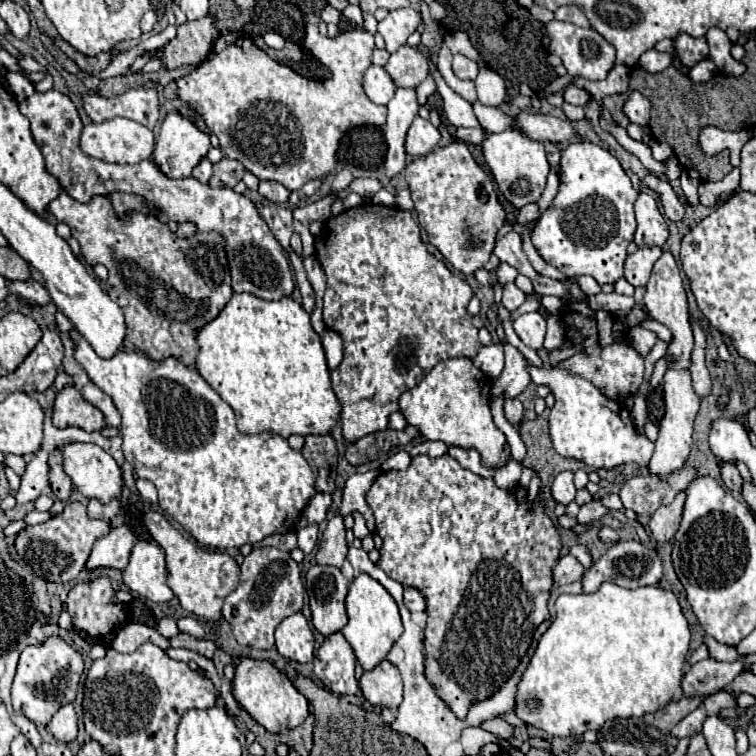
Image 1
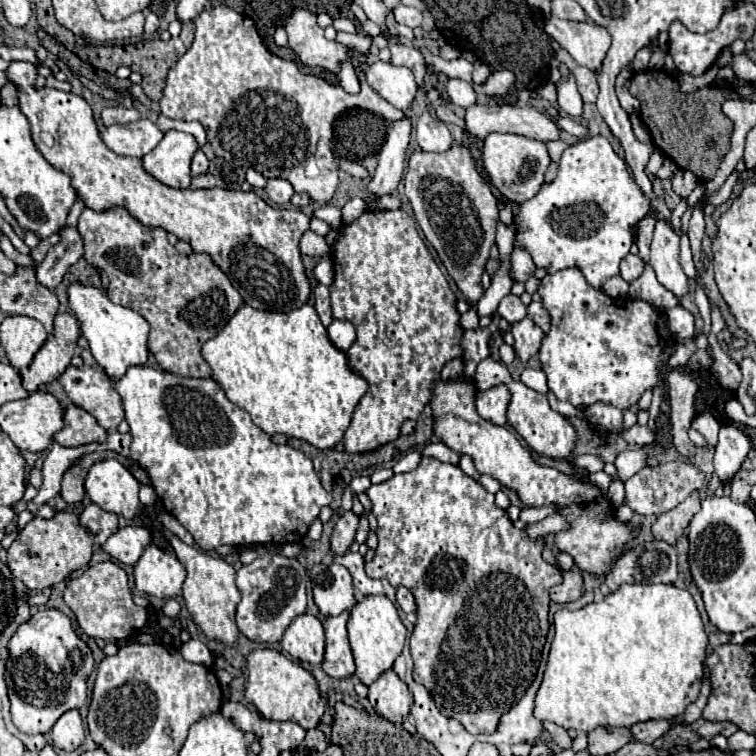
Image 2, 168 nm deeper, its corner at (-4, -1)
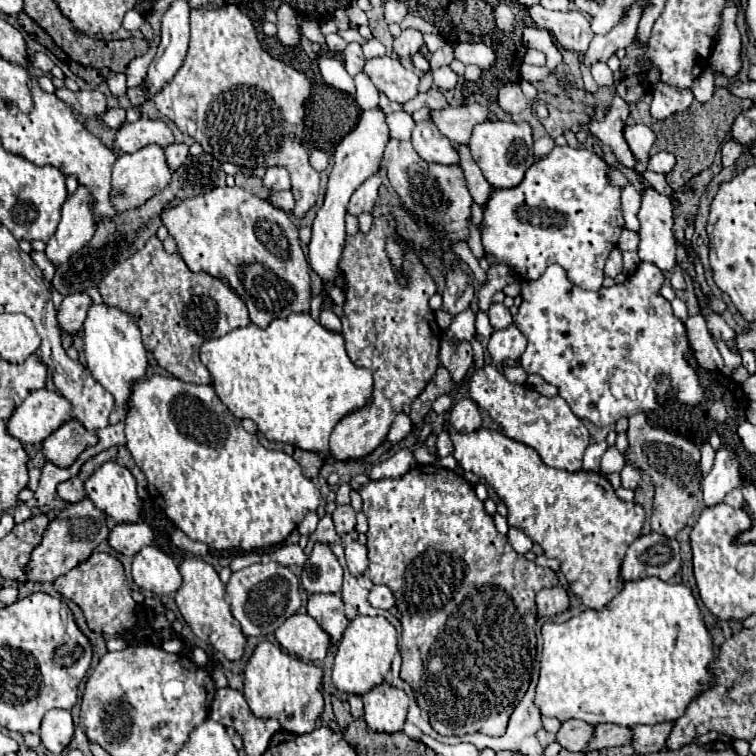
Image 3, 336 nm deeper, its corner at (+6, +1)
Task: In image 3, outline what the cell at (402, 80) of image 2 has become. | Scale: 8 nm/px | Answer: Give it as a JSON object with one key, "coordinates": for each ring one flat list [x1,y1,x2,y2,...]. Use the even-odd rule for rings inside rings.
{"coordinates":[[370,59,364,65,364,73,372,79,376,89,382,91,390,101,406,103,418,95,420,77,414,71,406,69,398,59]]}

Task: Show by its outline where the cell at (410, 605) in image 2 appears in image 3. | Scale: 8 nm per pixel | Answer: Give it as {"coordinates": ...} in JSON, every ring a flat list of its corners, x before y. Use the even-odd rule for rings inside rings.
{"coordinates":[[374,585,368,593,368,601,372,607,380,607,380,609,392,609,394,607,392,591,386,585]]}

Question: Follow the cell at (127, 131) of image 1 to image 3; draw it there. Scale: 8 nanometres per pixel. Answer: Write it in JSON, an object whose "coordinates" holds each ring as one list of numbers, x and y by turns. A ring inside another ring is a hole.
{"coordinates":[[138,119,126,127,120,127,116,131,116,143,114,147,122,153,134,153,148,145,160,145,168,147,174,143,174,135,170,127,162,119]]}

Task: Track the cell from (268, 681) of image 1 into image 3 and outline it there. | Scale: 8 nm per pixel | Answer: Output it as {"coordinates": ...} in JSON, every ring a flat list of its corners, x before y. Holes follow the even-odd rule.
{"coordinates":[[264,641,254,649,244,669,244,697,256,717,278,719,290,733,310,733,314,731,316,719,324,709,324,699,320,693,322,675,322,669,314,663,292,657,280,645]]}

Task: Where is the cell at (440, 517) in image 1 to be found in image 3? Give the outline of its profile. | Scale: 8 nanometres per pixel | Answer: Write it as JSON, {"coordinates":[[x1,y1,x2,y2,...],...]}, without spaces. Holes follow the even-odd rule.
{"coordinates":[[416,465,404,477,370,481,368,485,364,485,360,489,360,497,364,501,362,511,368,517,368,525,370,525,370,529,366,533,366,537,368,537,366,545,368,545,368,557,370,557,370,567,366,571,366,577,374,585,390,587,390,591,394,593,396,609,400,611,398,619,402,623,402,645,400,645,402,671,400,671,400,677,412,687,418,707,424,713,428,713,430,725,438,735,446,735,446,737,450,737,450,735,462,737,466,733,484,733,490,737,504,735,508,719,512,715,512,709,524,697,524,693,530,685,530,679,532,679,532,665,534,665,534,657,536,657,536,635,534,635,536,603,534,603,534,595,540,589,556,587,558,585,556,573,552,569,538,567,534,561,524,559,524,555,518,555,510,547,508,539,496,531,494,521,484,511,484,503,476,497,474,487,464,477,456,475,450,469,442,469,442,467,434,467,434,465]]}

